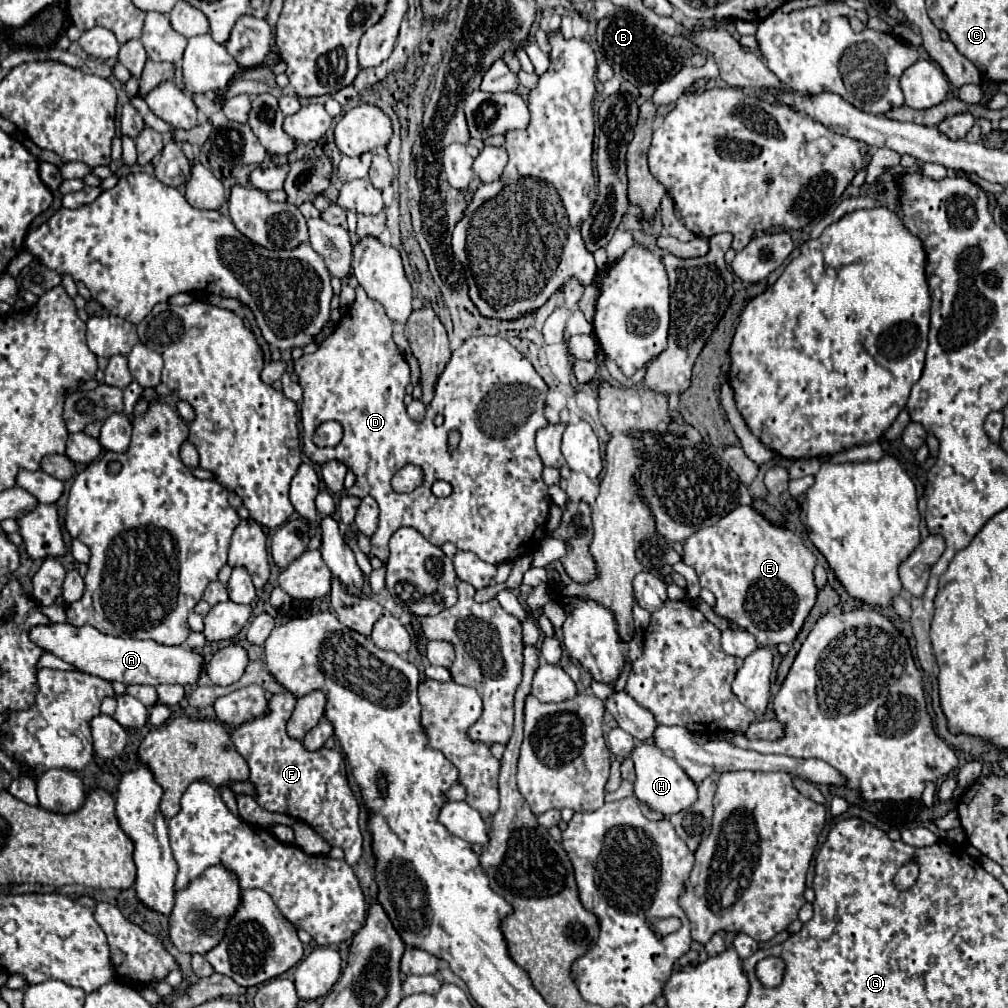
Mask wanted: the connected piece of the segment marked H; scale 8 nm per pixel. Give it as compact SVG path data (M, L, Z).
M643 742L631 752L631 758L635 762L635 796L643 802L647 802L653 810L663 812L665 816L673 816L681 810L687 810L697 800L697 784L685 774L685 770L669 756L665 756L653 742Z

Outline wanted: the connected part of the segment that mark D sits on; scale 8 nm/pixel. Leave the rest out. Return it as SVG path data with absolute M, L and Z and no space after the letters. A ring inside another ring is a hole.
M357 286L355 292L357 292L357 298L355 298L355 302L353 302L353 306L349 306L347 312L343 314L343 318L341 318L337 330L319 346L319 350L317 350L315 354L305 354L301 360L297 360L297 362L295 362L295 372L297 372L299 384L301 384L301 388L303 388L303 402L301 402L300 405L301 424L303 424L303 452L307 454L309 460L313 460L313 462L317 462L317 464L325 464L325 462L329 462L329 460L339 460L339 462L343 462L343 464L345 464L349 470L353 470L355 476L357 476L357 482L353 484L353 488L351 488L347 494L353 494L353 496L365 496L365 494L369 494L369 496L373 496L373 498L377 500L380 517L377 532L371 536L371 554L377 556L381 562L387 562L387 558L389 558L389 538L391 538L399 528L403 528L403 526L415 528L425 540L429 540L429 542L435 544L435 546L441 546L443 542L453 542L459 550L469 550L469 552L477 554L481 560L485 560L485 562L489 562L489 564L501 564L501 562L505 562L505 560L515 560L515 558L519 558L521 554L533 550L533 548L539 544L539 540L543 538L543 534L545 534L545 522L547 522L547 516L549 516L547 484L545 484L543 478L541 478L543 462L541 462L541 458L539 458L539 454L537 454L537 450L535 450L535 432L537 432L541 426L547 426L547 420L545 420L545 416L543 416L545 394L547 394L547 390L549 390L547 384L545 384L545 382L541 380L541 376L535 372L535 368L531 366L531 362L529 362L519 350L515 350L505 338L501 338L501 336L477 336L477 338L475 338L475 336L473 336L473 338L467 338L467 340L453 352L449 364L445 366L443 374L439 376L435 398L433 398L431 404L425 408L425 418L423 418L423 422L411 420L409 414L407 414L405 402L403 402L403 398L405 398L405 386L409 384L409 366L407 366L407 362L405 362L401 350L395 346L395 342L393 342L393 338L391 338L391 334L393 334L393 324L389 322L389 318L387 318L387 314L385 314L385 308L383 308L379 302L367 298L367 294L365 294L365 290L363 290L361 286ZM437 414L443 416L443 424L441 424L441 426L435 424ZM321 420L335 420L335 422L339 422L339 424L343 426L343 438L341 438L341 442L339 442L337 446L319 448L319 446L313 444L311 438L313 438L315 426L323 424ZM451 430L459 430L459 432L461 432L461 440L459 440L459 444L457 444L455 450L449 450L449 442L447 442L447 436L449 436ZM407 464L415 464L415 466L419 466L419 468L423 470L423 484L421 484L419 488L415 488L413 492L397 494L397 492L391 488L391 476L393 476L401 466L407 466ZM435 480L445 480L445 482L449 482L449 484L453 486L453 492L451 492L447 498L437 498L437 496L433 496L433 494L431 494L431 484L433 484Z

